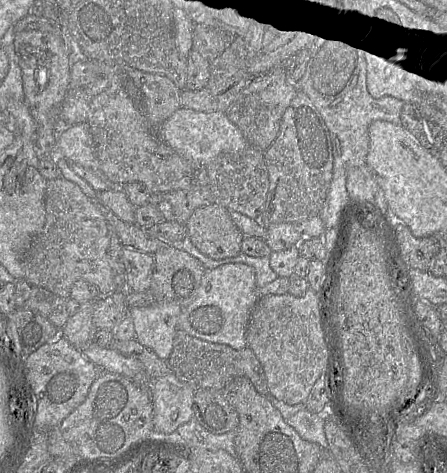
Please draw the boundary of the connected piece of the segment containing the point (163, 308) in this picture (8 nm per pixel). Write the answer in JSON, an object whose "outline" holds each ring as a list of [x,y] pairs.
{"outline":[[[156,302],[149,307],[129,308],[136,341],[160,359],[168,360],[181,312],[182,308],[173,303]]]}

